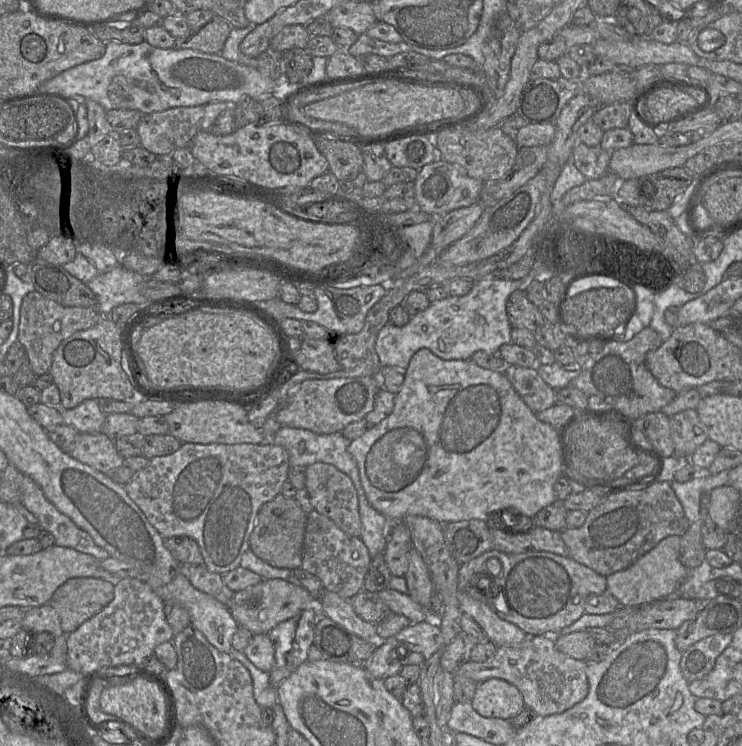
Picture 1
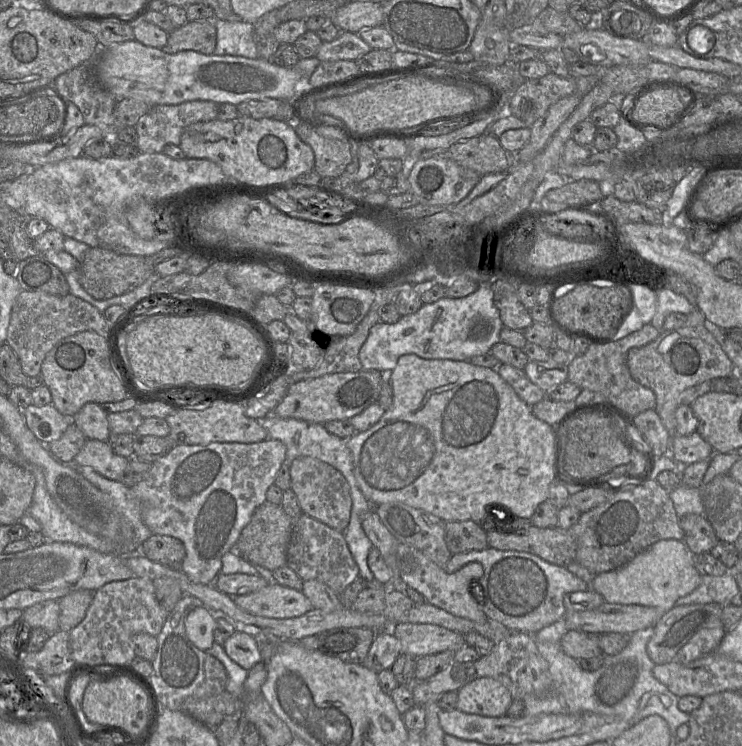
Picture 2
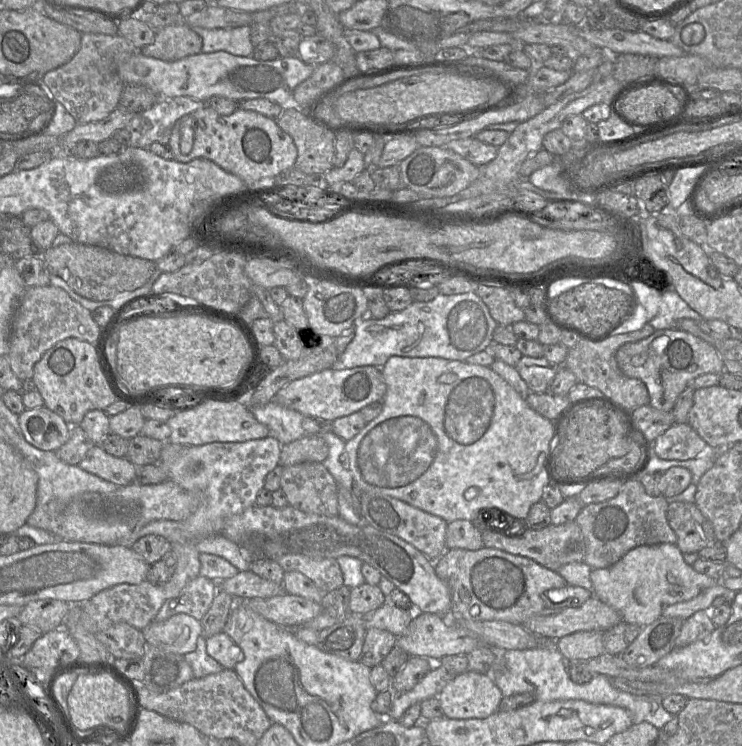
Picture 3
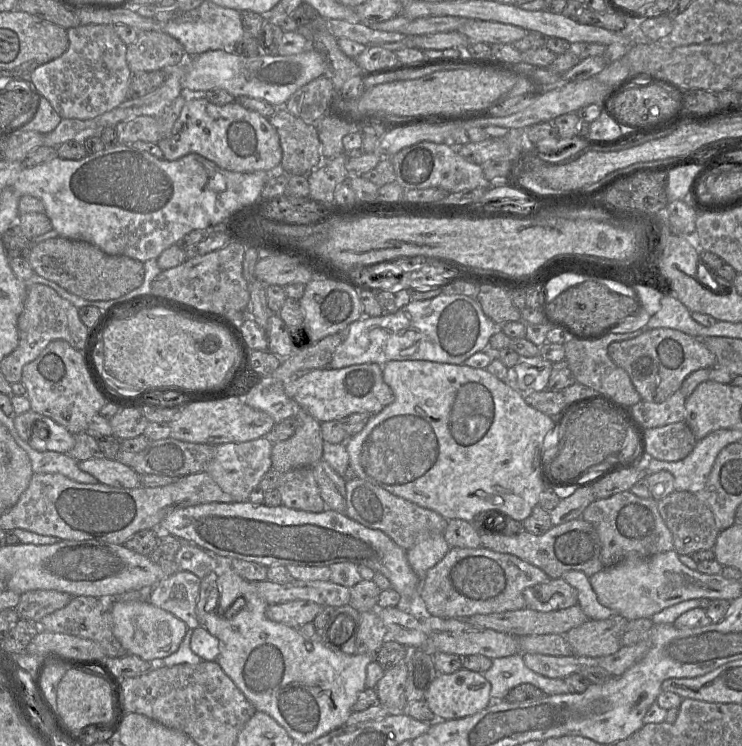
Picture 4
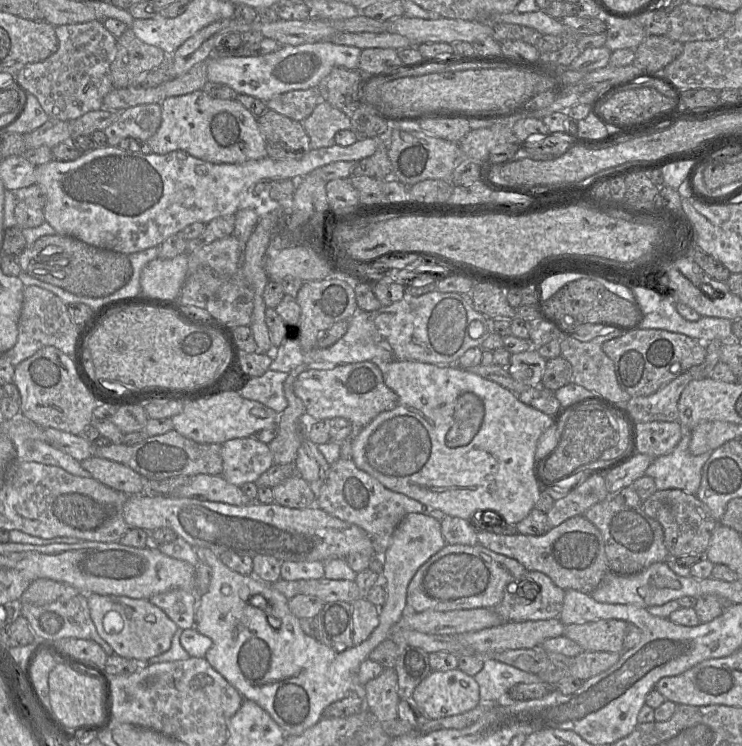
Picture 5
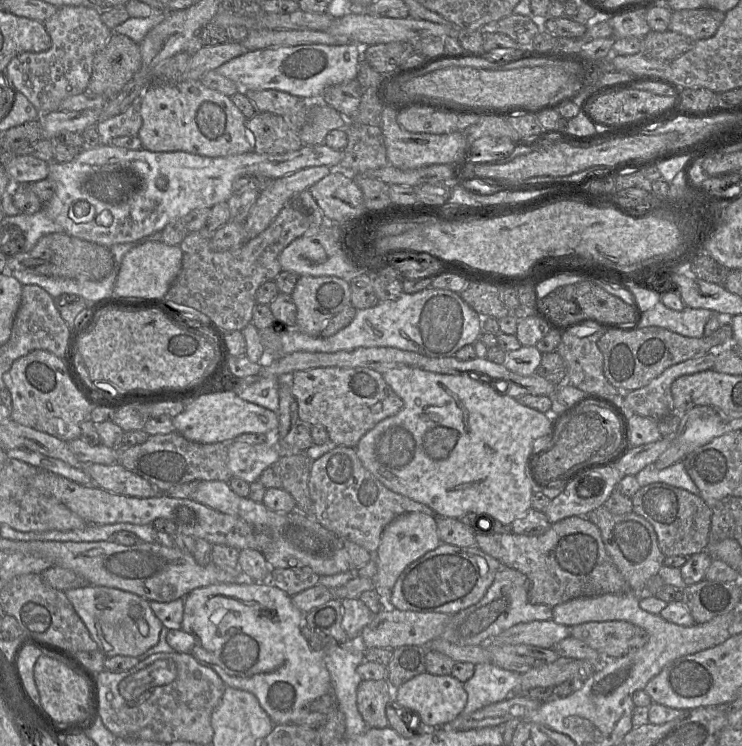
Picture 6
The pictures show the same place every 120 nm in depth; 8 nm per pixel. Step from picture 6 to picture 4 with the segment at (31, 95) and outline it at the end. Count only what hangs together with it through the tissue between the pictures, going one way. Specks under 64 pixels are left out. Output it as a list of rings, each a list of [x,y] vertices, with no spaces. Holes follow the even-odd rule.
[[[87,24],[67,29],[68,48],[58,58],[35,68],[30,87],[44,97],[62,119],[93,119],[117,107],[127,99],[127,87],[132,75],[126,61],[127,45],[117,36],[113,25]]]

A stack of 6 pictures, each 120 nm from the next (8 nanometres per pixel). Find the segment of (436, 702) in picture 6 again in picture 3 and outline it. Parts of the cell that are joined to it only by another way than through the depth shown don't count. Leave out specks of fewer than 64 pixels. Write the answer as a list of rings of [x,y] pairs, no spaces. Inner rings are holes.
[[[471,670],[455,675],[437,696],[443,715],[450,719],[487,718],[499,710],[503,697],[491,675]]]

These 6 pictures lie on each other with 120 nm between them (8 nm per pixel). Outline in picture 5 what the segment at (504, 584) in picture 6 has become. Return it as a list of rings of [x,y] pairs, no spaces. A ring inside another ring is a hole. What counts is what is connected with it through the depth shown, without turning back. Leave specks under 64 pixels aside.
[[[528,571],[504,588],[503,600],[492,608],[504,622],[559,618],[566,591],[545,574]]]

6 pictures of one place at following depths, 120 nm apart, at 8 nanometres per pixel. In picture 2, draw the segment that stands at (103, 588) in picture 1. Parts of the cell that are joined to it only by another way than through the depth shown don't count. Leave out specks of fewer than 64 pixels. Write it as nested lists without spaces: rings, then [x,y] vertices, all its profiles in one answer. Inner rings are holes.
[[[77,590],[58,601],[60,606],[59,630],[70,632],[84,619],[93,600],[94,592],[91,590]]]

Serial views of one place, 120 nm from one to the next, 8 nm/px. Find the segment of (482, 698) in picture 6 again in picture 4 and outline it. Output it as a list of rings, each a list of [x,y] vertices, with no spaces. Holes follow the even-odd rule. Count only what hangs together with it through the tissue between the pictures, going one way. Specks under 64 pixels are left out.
[[[520,653],[492,659],[491,667],[482,674],[491,684],[491,702],[503,700],[511,689],[524,683],[538,687],[545,695],[571,693],[564,679],[548,678],[529,669]]]

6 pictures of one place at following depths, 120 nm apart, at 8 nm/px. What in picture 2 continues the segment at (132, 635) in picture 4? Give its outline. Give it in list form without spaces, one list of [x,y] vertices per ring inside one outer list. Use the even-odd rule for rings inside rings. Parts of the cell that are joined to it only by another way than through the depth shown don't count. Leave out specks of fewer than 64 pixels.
[[[204,606],[193,609],[185,619],[188,639],[200,650],[207,651],[214,643],[216,618]]]

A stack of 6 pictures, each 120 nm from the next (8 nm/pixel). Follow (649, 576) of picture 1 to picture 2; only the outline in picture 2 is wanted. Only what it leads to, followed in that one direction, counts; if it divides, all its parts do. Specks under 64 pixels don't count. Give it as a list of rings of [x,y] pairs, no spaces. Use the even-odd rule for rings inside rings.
[[[665,539],[639,553],[626,565],[595,575],[590,589],[599,593],[607,603],[656,607],[667,612],[679,598],[695,590],[701,581],[702,575],[694,565],[693,553],[685,542]]]

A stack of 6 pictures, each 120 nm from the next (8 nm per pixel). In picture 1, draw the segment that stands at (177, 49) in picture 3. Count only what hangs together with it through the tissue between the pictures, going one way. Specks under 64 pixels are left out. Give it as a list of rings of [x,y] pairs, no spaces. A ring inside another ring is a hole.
[[[219,16],[199,27],[191,27],[189,33],[175,40],[175,49],[193,49],[208,54],[220,54],[231,32],[231,25]]]

